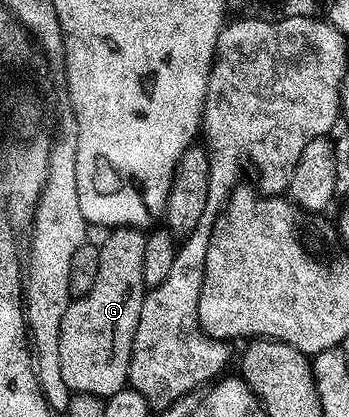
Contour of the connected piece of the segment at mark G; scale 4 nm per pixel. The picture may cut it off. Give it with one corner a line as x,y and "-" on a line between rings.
116,226
99,245
98,279
90,294
77,296
62,314
58,330
58,362
62,370
62,382
66,382
69,393
81,392
105,398
118,394
129,383
132,370
132,343
138,330
138,318
142,314
142,302
146,285
142,278
142,261
146,251
146,235
136,226

